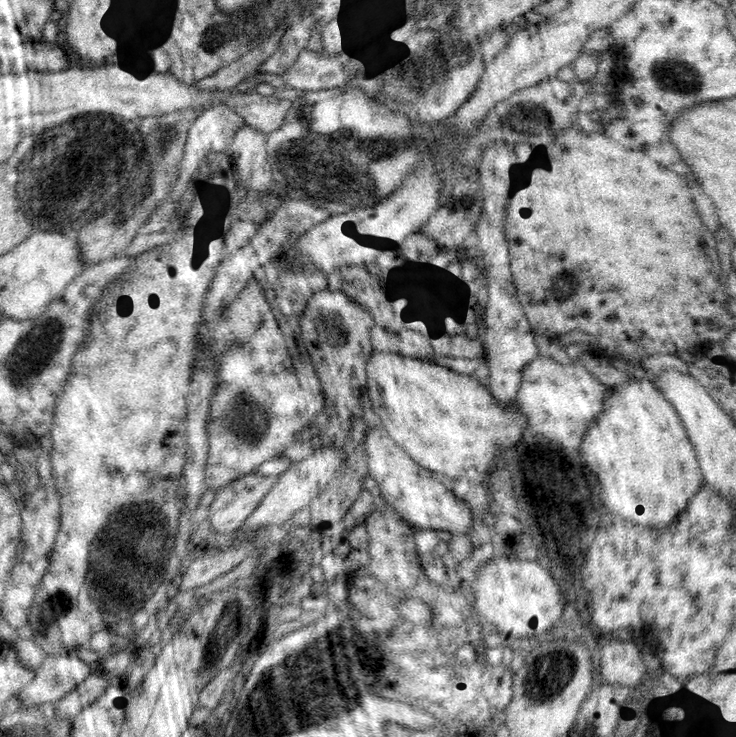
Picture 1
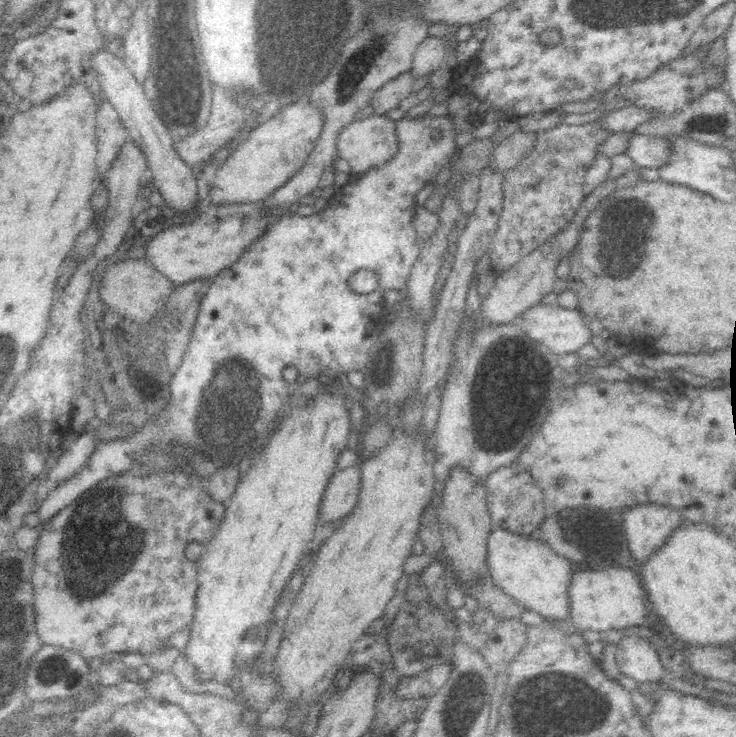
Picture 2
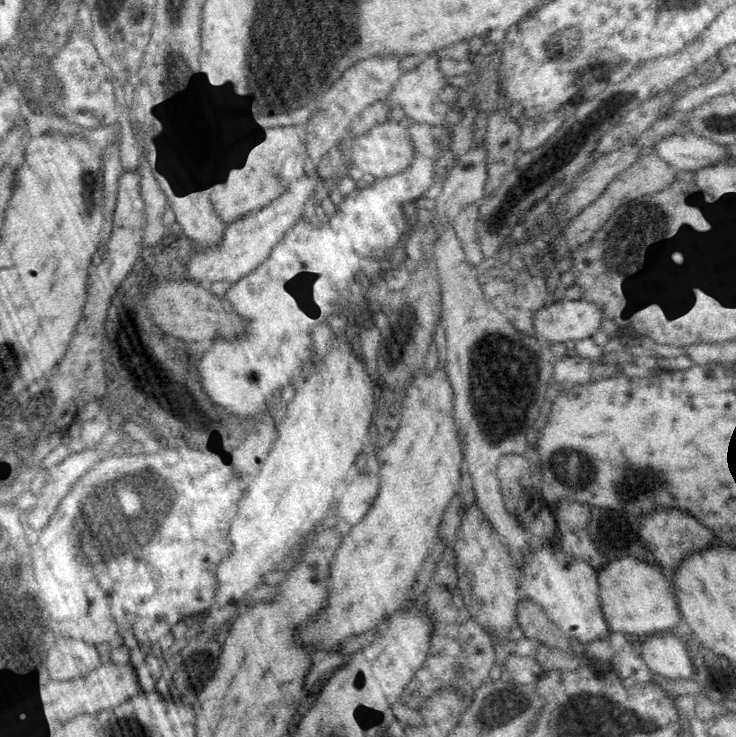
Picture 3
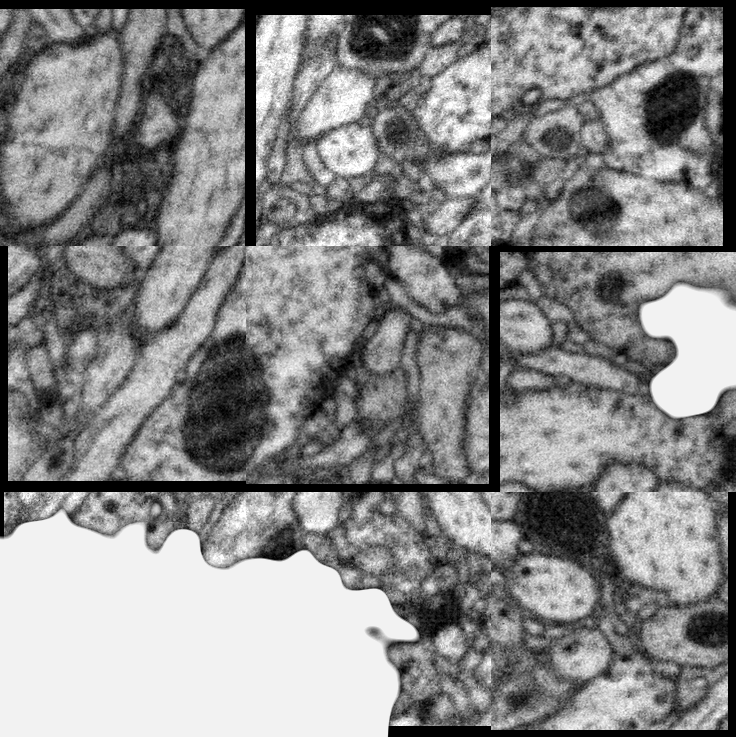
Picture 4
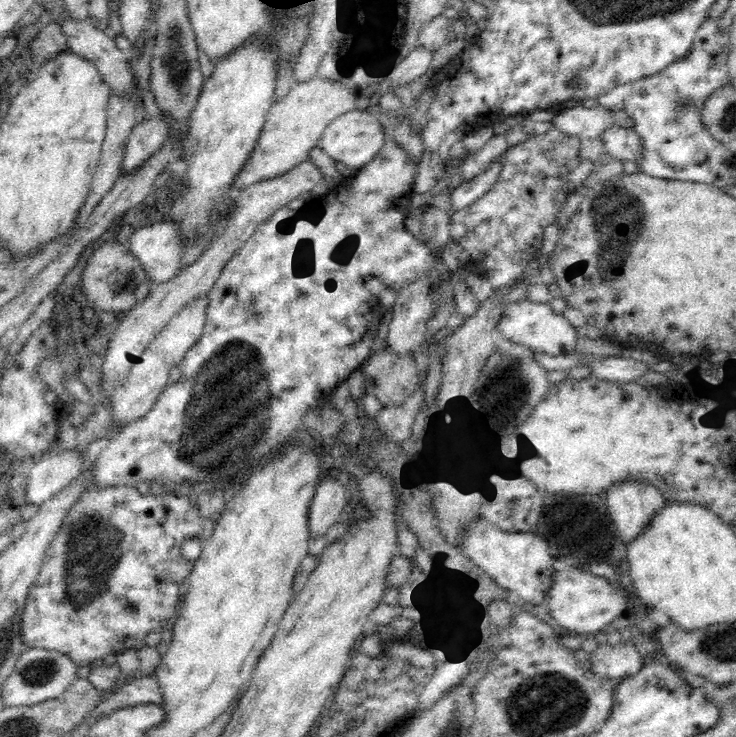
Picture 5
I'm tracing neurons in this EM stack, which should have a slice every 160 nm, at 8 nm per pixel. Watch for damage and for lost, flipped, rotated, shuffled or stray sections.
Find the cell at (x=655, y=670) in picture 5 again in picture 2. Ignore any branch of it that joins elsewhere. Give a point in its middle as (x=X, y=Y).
(x=680, y=725)

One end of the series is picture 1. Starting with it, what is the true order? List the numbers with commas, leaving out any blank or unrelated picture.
1, 4, 5, 2, 3

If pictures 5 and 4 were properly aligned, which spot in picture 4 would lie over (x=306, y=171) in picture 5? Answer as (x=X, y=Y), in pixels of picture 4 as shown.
(x=316, y=185)

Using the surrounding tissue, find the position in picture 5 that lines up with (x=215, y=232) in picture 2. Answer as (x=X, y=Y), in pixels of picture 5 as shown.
(x=215, y=232)

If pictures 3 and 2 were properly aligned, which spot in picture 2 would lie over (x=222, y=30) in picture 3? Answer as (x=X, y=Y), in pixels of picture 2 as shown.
(x=227, y=32)

